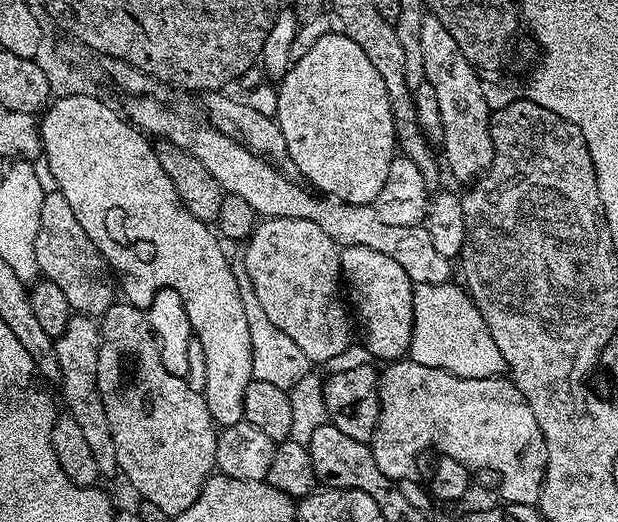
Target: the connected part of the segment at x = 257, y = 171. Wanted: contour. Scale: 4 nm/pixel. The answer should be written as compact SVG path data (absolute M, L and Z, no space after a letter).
M135 95L130 98L126 116L131 124L152 138L166 139L170 144L192 153L201 161L205 171L209 171L209 175L217 179L224 193L241 195L241 199L245 199L245 203L249 203L249 207L253 207L260 218L309 219L309 223L317 223L317 227L321 227L321 231L325 231L325 235L332 237L340 247L369 247L369 251L381 251L381 255L389 255L389 259L396 261L415 285L448 283L452 280L452 262L441 255L437 247L433 247L433 239L429 239L429 231L423 225L396 227L382 221L374 204L345 203L335 197L320 195L298 180L290 181L268 158L252 153L232 134L223 133L211 123L202 125L195 121L193 114L182 113L171 105L162 105L157 98L151 96Z

